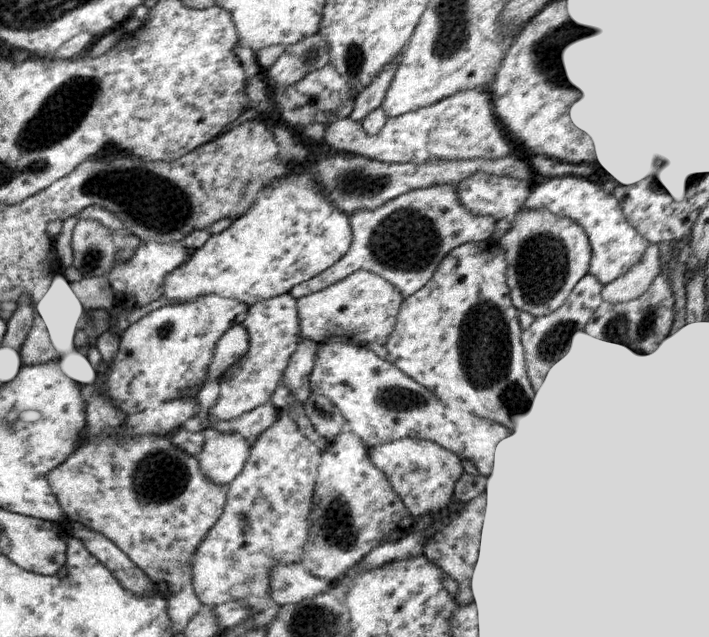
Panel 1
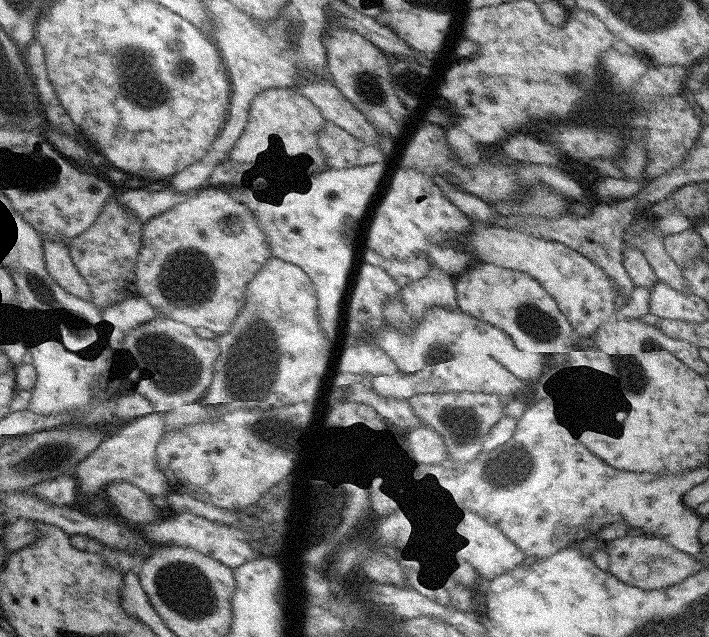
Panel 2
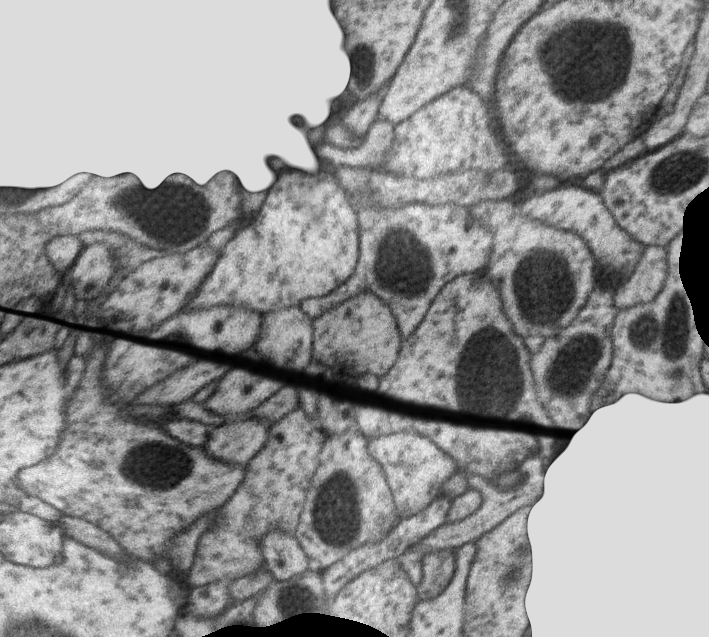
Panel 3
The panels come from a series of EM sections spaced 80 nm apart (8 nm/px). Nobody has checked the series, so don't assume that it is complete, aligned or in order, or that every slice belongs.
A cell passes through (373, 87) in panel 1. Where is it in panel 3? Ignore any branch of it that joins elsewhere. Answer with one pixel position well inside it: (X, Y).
(358, 120)

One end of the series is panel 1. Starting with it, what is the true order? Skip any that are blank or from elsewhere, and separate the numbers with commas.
1, 3, 2

